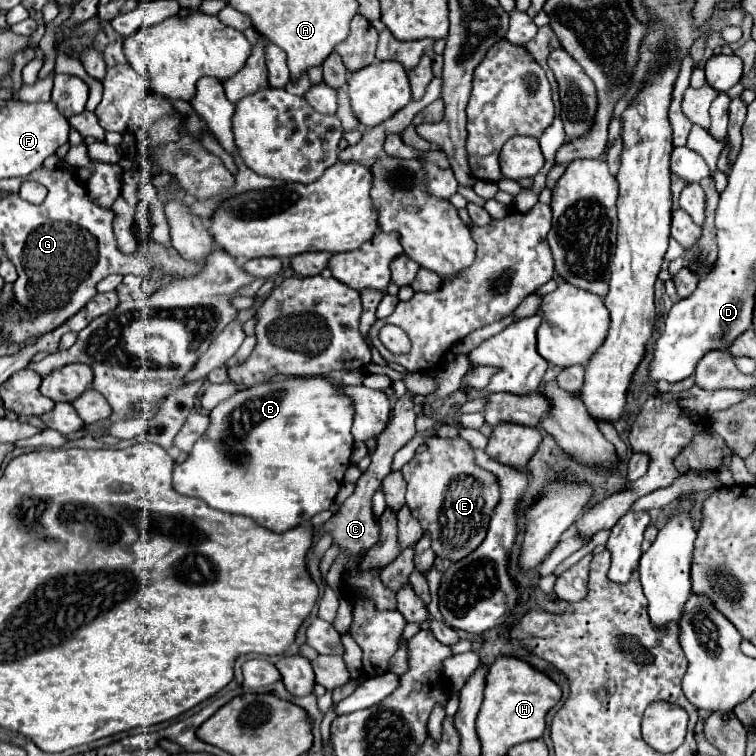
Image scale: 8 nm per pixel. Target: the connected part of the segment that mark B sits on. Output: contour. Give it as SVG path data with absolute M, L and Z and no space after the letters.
M313 378L313 380L285 380L285 382L275 382L275 384L259 384L259 386L251 386L251 388L243 388L237 394L233 394L231 398L219 402L211 414L211 424L205 430L203 438L199 438L193 446L193 450L189 452L187 460L175 466L173 472L173 486L177 492L187 494L187 496L195 496L205 500L211 508L221 510L221 512L229 512L229 514L243 514L253 518L259 526L265 526L267 530L273 532L287 532L295 526L299 526L301 522L311 520L317 512L329 510L335 494L339 490L339 482L343 482L345 470L349 468L349 458L353 452L353 436L351 436L351 424L353 424L353 404L347 396L343 396L339 392L339 386L323 380L323 378Z

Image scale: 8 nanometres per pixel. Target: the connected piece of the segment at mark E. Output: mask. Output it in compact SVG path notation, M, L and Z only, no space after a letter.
M433 436L425 442L425 446L427 450L415 454L415 458L401 470L407 482L405 500L423 530L431 534L435 554L459 560L483 542L491 514L499 502L499 484L491 472L475 464L473 448L461 436Z

